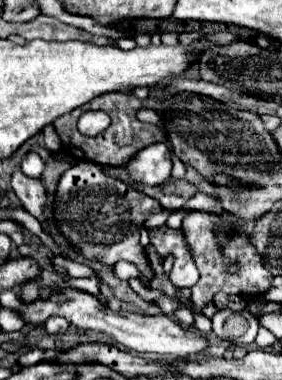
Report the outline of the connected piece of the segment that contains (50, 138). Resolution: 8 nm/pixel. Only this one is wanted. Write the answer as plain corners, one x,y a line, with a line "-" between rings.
47,125
47,129
43,129
43,135
45,135
45,147
53,153
57,153
61,149
61,140
57,135
53,125

